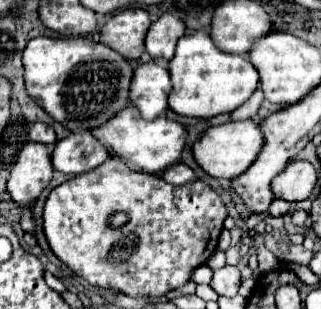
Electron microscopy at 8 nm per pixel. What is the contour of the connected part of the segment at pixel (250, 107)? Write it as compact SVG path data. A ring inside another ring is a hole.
M258 89L258 91L254 91L254 95L250 97L250 101L248 103L244 103L244 105L240 105L238 109L234 109L232 113L230 113L230 119L234 121L242 121L242 119L250 119L250 117L254 117L256 113L258 113L258 107L260 107L260 103L264 101L264 93Z

